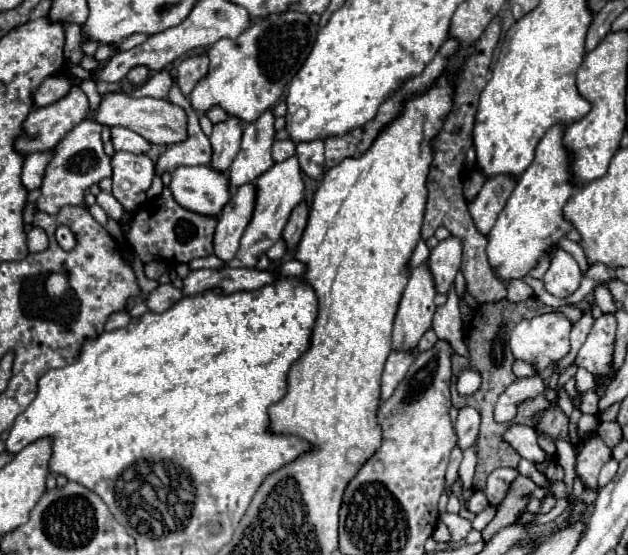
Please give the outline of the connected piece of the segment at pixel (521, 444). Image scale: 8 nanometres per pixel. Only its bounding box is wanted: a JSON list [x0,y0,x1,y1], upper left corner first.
[504,424,546,464]

